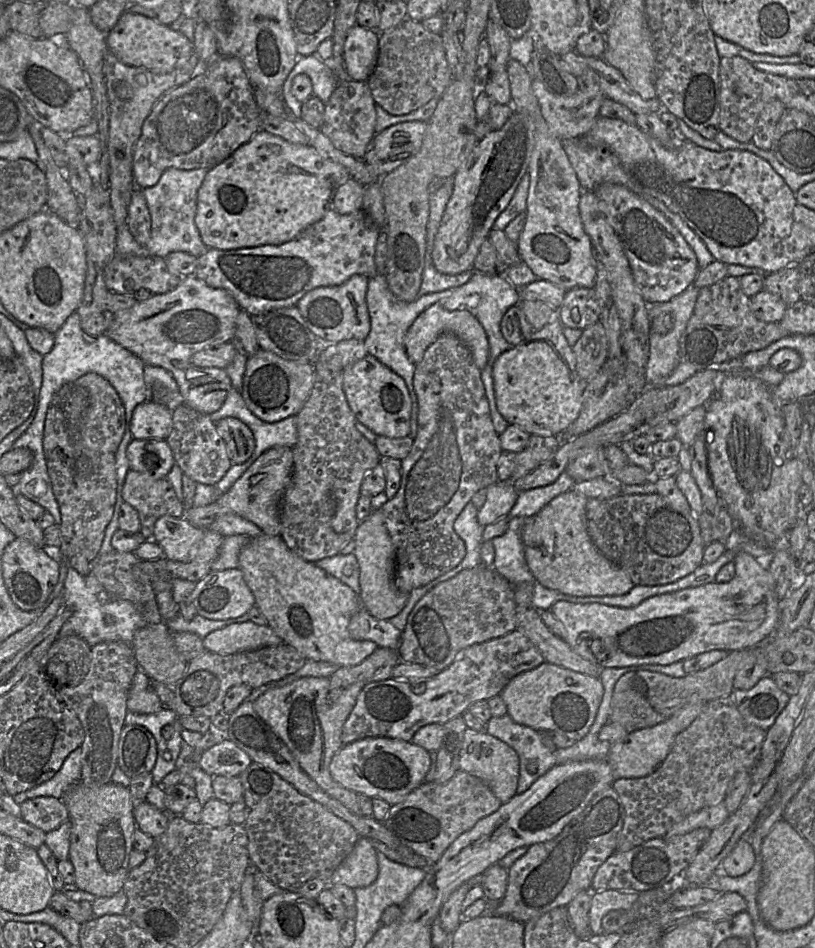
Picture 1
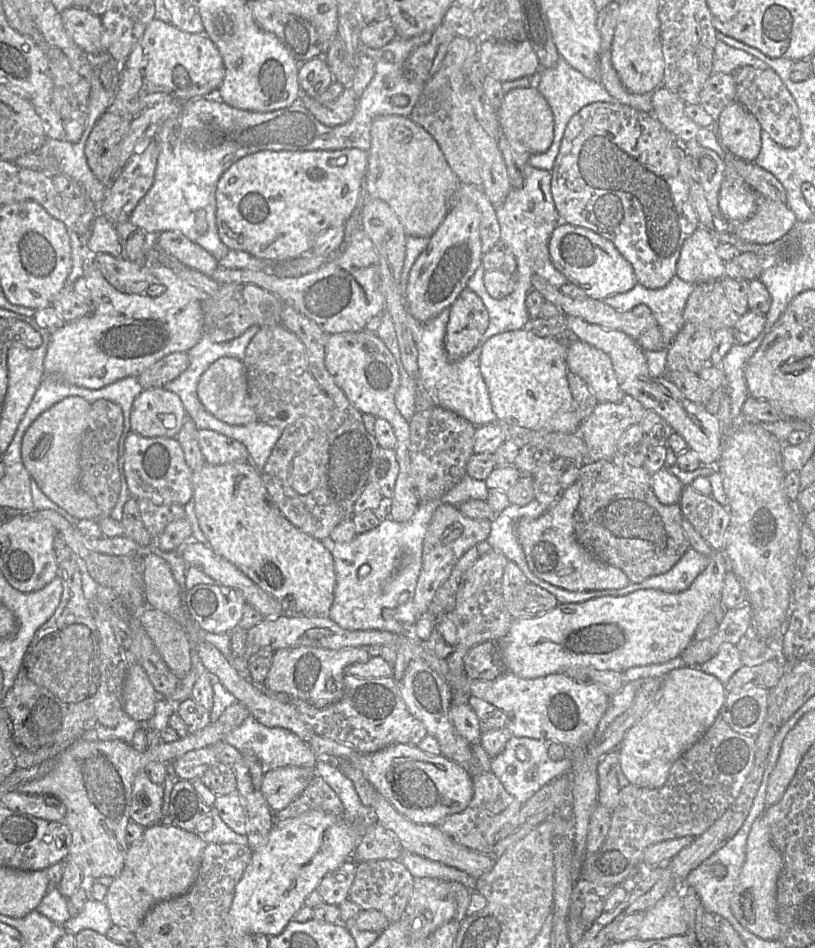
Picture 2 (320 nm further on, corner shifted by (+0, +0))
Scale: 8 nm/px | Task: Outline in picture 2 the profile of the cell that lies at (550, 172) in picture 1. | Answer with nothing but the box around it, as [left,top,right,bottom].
[549,223,638,300]

